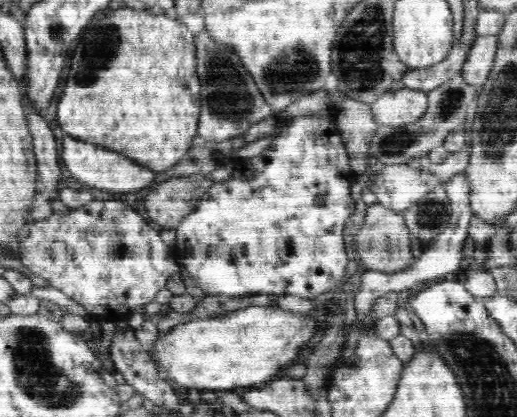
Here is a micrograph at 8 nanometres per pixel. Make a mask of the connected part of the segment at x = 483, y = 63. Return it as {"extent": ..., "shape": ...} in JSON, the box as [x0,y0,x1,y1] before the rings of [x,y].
{"extent":[460,35,497,93],"shape":[[[497,35],[477,36],[460,71],[464,81],[474,86],[479,93],[493,68],[496,50]]]}

